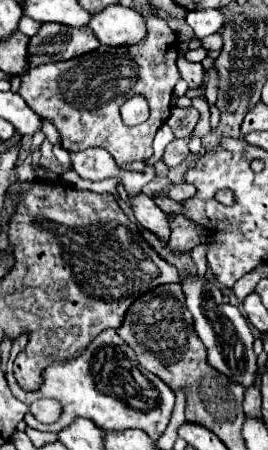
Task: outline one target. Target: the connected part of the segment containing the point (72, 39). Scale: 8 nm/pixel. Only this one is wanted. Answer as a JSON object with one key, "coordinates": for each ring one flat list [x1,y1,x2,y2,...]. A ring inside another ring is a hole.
{"coordinates":[[43,24,39,34,29,40,31,68,47,62,71,60,99,48,91,28,69,28,63,24]]}

